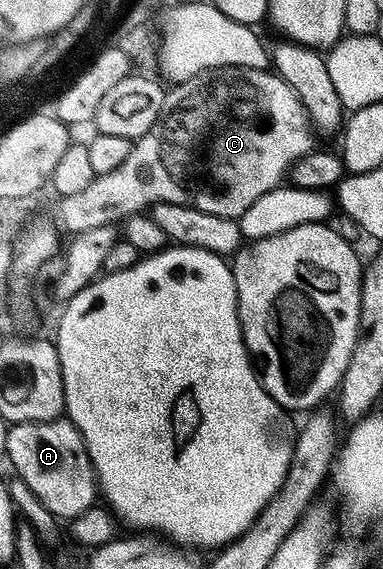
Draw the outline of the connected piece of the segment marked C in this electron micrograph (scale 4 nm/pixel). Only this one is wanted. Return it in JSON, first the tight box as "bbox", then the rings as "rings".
{"bbox":[52,67,315,234],"rings":[[[242,67],[219,68],[216,71],[206,72],[204,75],[195,76],[189,81],[184,81],[182,84],[172,85],[172,87],[166,91],[163,110],[159,114],[155,126],[151,126],[151,130],[147,130],[147,134],[143,134],[138,138],[133,145],[131,154],[127,154],[127,159],[123,162],[123,166],[111,170],[111,174],[103,174],[102,176],[94,175],[90,185],[85,187],[84,190],[79,190],[79,194],[60,197],[60,199],[56,201],[58,204],[57,209],[53,212],[54,221],[52,220],[52,223],[56,225],[62,233],[69,232],[68,234],[76,234],[78,232],[86,232],[87,230],[95,230],[95,226],[113,226],[118,222],[124,222],[128,220],[130,216],[144,213],[154,204],[178,203],[178,201],[197,208],[200,211],[206,211],[207,214],[237,220],[257,198],[262,197],[263,194],[277,187],[286,179],[287,173],[292,169],[293,163],[296,162],[296,160],[303,158],[308,152],[314,151],[315,144],[313,144],[313,136],[315,137],[315,129],[309,122],[309,115],[303,106],[303,102],[295,94],[295,90],[291,90],[289,83],[286,82],[282,76],[278,76],[276,71],[247,69]]]}

